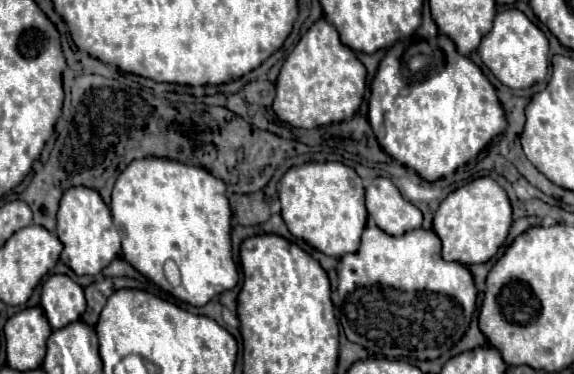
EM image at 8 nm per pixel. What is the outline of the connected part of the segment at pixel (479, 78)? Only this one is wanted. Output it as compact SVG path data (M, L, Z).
M438 34L438 36L436 36L436 46L434 46L434 42L430 42L428 46L424 46L424 42L422 42L422 48L416 50L416 52L418 52L418 54L414 56L414 42L412 42L412 44L410 44L410 42L396 42L396 44L386 52L386 56L382 58L382 62L380 62L380 66L378 66L378 72L376 72L376 76L374 76L372 84L370 84L368 122L370 122L370 126L372 126L372 130L374 130L380 146L384 148L386 154L390 154L390 156L392 156L394 160L398 160L400 164L404 164L404 166L408 166L408 168L414 168L424 180L430 180L430 182L432 182L432 180L440 180L440 178L452 174L458 166L462 166L462 164L466 164L468 160L476 158L476 154L478 154L494 136L498 136L498 134L502 134L502 132L506 130L506 114L504 114L504 110L502 110L502 104L500 104L500 100L498 100L498 96L496 96L496 90L494 90L494 86L490 84L490 80L484 76L484 72L482 72L468 56L464 56L464 54L460 54L460 52L456 50L454 42L452 42L448 36Z

